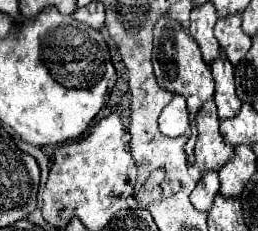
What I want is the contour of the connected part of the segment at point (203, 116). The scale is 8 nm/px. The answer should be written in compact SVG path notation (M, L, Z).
M213 101L197 113L199 139L195 143L195 165L205 175L209 171L219 171L229 159L233 159L233 147L229 147L219 133L219 117Z

